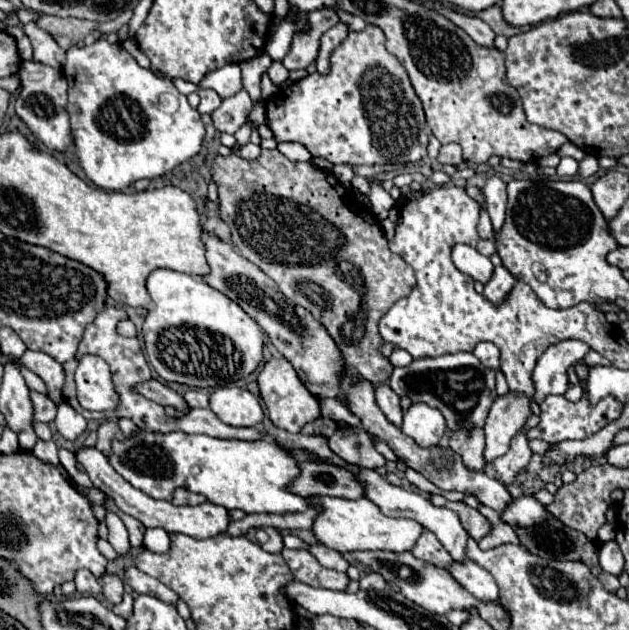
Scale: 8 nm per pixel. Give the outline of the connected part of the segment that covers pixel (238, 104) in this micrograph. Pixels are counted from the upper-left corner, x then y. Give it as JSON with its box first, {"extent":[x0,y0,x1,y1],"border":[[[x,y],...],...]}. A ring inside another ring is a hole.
{"extent":[212,90,252,134],"border":[[[240,90],[236,96],[222,100],[220,108],[212,112],[212,122],[220,132],[234,134],[244,122],[252,108],[252,100],[246,90]]]}

